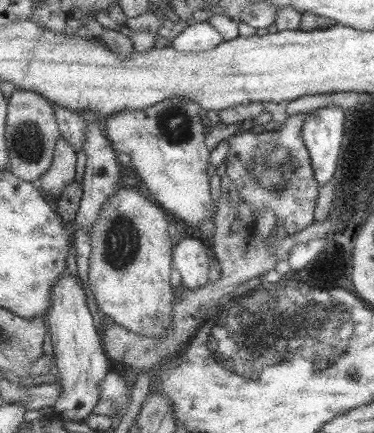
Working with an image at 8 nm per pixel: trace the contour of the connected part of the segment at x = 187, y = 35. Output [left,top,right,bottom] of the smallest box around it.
[169,22,222,52]

